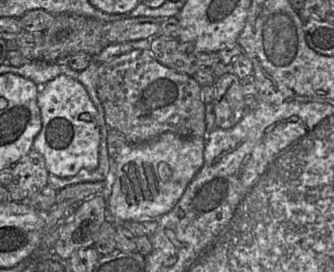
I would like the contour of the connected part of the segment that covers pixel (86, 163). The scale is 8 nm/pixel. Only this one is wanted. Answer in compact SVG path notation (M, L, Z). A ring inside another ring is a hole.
M59 75L41 86L38 106L42 129L33 142L33 149L44 157L49 173L70 178L95 170L100 162L101 131L98 111L84 85L67 75Z

